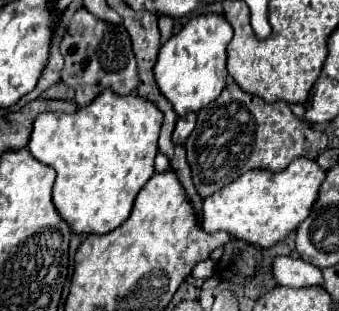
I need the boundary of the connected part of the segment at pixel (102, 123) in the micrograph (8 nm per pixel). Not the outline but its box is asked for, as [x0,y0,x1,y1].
[28,91,162,235]

